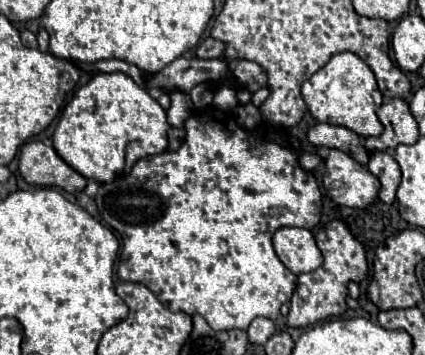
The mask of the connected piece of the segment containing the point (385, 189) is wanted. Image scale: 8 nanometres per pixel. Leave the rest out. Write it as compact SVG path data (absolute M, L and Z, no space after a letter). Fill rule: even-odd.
M387 151L371 153L369 171L381 181L379 199L383 203L393 203L395 201L395 191L401 183L401 169L399 169L399 163L395 161L395 157Z

